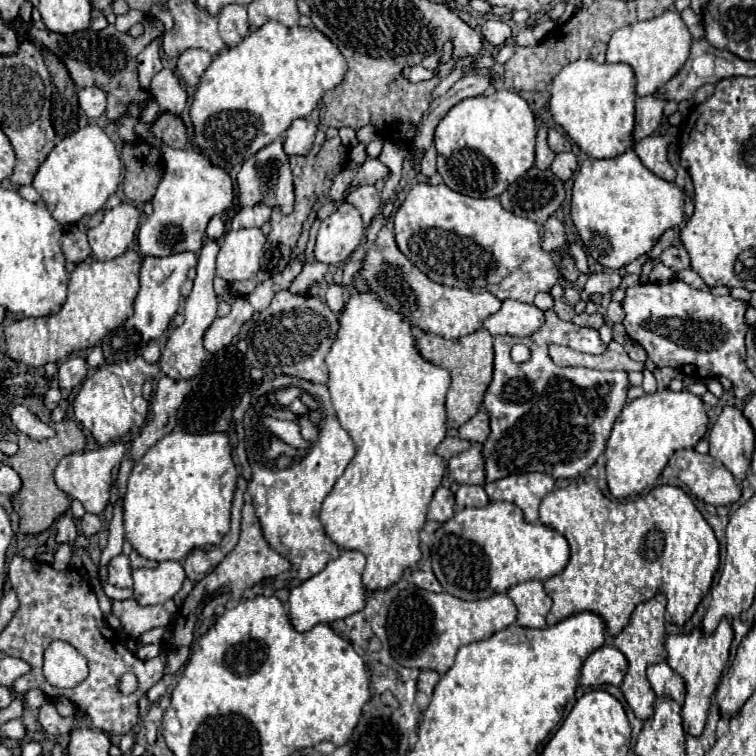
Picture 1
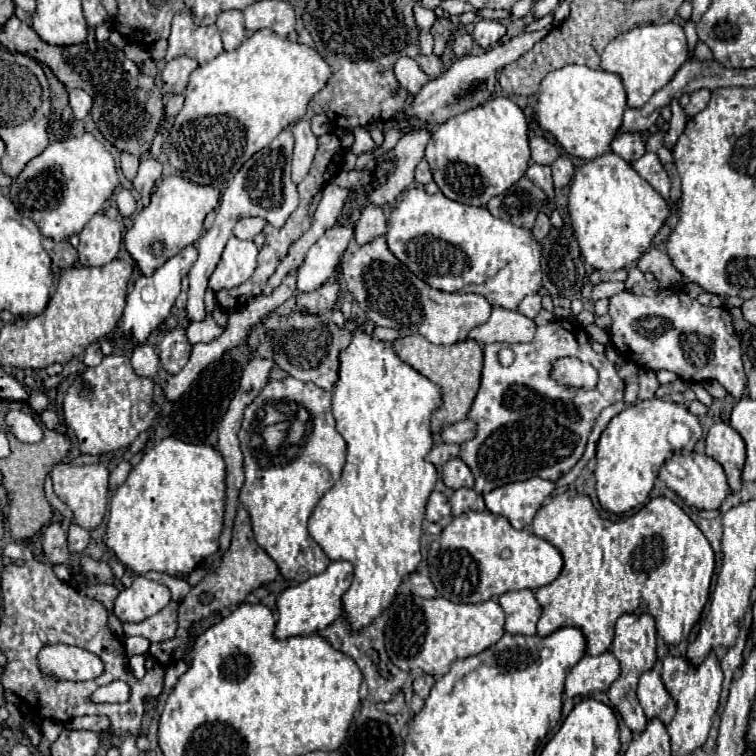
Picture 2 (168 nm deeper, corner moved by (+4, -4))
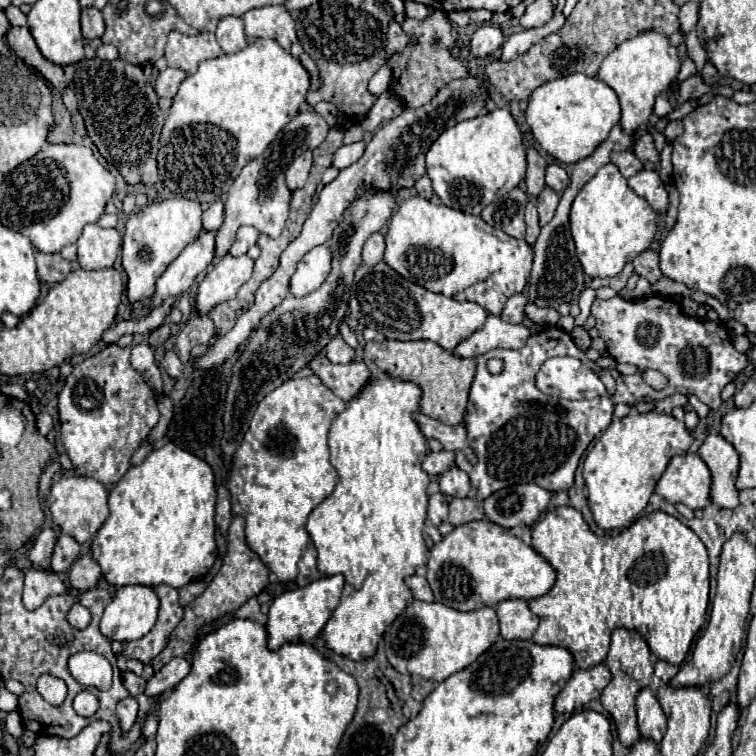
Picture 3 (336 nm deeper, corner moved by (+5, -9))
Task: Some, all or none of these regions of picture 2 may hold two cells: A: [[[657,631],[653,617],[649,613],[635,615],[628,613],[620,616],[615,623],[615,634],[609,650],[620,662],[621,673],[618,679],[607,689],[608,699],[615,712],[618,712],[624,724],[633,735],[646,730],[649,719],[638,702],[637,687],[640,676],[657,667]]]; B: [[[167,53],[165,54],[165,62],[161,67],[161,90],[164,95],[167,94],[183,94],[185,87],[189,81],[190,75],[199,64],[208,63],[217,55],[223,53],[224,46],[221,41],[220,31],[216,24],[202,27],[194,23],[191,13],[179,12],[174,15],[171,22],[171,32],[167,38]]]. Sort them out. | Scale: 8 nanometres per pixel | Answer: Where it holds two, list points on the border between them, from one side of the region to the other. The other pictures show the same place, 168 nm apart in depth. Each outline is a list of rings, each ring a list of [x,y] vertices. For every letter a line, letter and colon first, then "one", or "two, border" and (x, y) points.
A: one
B: two, border (165, 61), (176, 56), (185, 55), (192, 58), (198, 64)

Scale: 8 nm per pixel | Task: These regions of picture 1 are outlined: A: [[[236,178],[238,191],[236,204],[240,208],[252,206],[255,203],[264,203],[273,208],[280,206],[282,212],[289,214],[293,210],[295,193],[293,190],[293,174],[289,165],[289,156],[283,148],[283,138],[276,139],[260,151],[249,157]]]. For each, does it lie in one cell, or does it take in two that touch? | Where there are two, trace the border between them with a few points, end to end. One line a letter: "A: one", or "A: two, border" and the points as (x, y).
A: one

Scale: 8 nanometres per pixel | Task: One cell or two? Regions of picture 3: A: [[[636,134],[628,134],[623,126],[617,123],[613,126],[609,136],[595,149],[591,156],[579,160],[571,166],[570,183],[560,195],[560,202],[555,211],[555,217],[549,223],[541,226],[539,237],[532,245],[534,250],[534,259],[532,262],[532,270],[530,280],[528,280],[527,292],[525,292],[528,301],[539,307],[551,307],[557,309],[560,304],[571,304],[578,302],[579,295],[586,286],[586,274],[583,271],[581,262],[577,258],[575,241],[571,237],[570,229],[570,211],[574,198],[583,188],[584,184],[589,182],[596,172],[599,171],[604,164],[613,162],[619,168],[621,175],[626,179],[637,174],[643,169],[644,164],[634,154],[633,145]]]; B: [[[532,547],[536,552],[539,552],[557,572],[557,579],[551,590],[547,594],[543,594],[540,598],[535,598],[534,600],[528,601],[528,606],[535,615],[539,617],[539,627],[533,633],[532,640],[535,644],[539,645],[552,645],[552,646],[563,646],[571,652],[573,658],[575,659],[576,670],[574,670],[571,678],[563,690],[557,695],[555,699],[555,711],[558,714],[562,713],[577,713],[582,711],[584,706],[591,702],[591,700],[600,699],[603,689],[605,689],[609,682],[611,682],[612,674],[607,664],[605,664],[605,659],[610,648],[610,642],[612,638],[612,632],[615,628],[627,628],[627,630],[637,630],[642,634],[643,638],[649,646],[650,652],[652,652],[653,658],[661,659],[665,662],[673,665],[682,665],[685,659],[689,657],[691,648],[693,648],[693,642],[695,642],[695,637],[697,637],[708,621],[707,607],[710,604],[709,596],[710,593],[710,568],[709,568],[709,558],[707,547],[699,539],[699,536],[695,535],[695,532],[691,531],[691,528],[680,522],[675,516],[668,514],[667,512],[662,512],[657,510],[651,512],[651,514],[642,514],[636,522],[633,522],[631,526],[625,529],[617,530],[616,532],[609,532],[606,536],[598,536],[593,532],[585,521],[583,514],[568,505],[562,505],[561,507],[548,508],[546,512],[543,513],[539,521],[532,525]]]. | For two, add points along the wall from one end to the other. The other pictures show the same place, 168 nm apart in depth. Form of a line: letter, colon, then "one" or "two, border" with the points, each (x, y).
A: two, border (632, 148), (614, 150), (609, 155), (610, 161)
B: two, border (604, 661), (590, 667), (576, 668)

